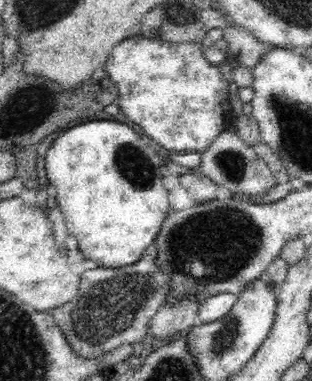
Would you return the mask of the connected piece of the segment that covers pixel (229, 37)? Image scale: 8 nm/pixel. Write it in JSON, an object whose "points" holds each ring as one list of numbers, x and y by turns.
{"points":[[231,22,230,25,224,29,223,39,227,41,227,51,229,51,228,55,225,55,225,60,232,68,253,68,270,48,270,45,256,39,256,36,254,36,252,32,240,26,231,26]]}

